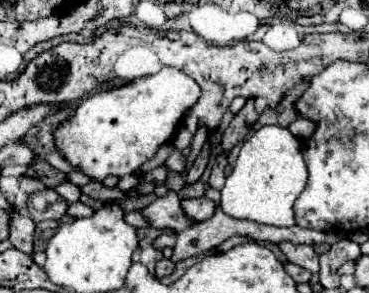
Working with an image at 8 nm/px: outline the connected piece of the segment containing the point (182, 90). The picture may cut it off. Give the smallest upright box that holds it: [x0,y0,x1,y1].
[53,68,199,192]

